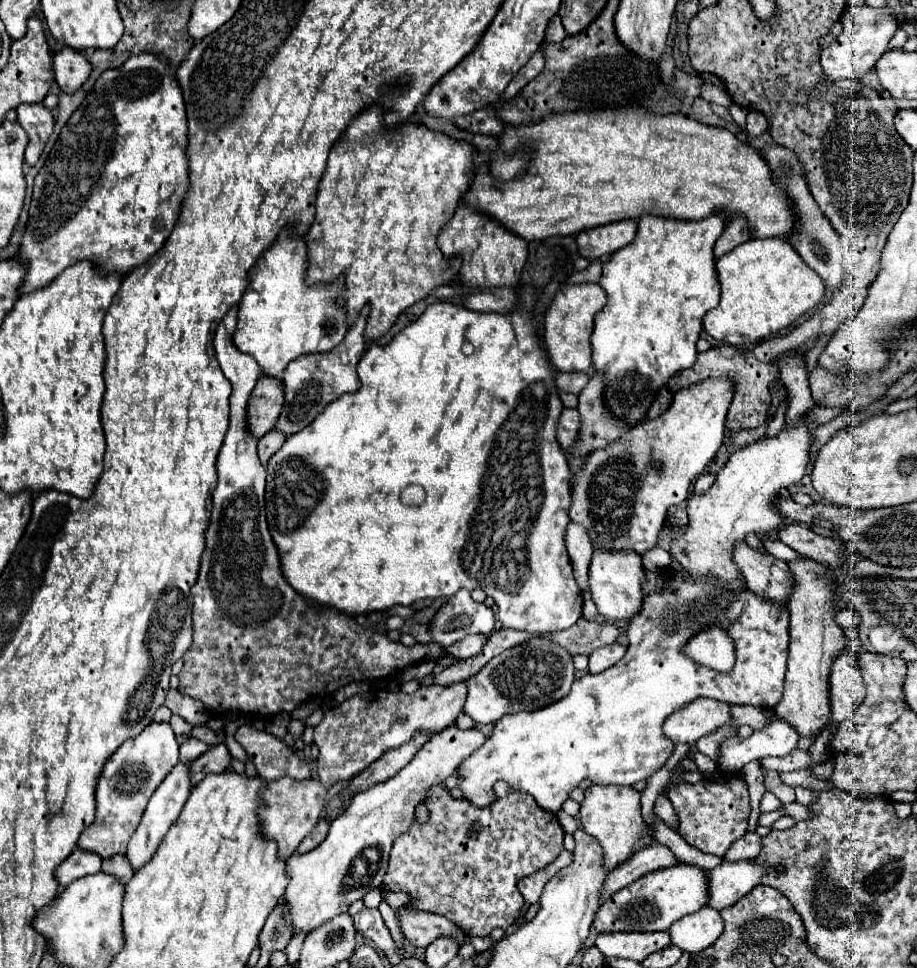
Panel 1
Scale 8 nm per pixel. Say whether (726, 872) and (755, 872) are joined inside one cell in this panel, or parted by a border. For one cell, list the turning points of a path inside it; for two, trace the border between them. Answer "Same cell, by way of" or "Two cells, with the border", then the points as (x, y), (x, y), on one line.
Same cell, by way of (741, 878)

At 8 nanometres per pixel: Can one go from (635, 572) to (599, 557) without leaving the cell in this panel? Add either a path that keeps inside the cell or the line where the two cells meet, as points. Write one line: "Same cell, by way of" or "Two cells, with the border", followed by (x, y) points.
Same cell, by way of (617, 559)

